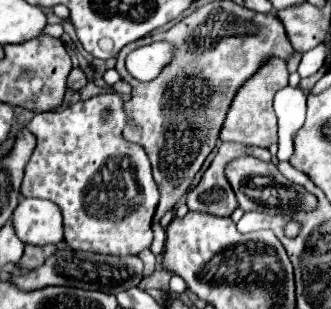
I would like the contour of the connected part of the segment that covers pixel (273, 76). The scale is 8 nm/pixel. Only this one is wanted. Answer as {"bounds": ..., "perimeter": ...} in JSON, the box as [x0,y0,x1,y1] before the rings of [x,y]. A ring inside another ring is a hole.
{"bounds":[220,56,288,148],"perimeter":[[[272,56],[272,60],[268,60],[268,64],[262,64],[260,72],[256,72],[256,76],[252,76],[252,80],[246,80],[246,84],[240,86],[240,92],[236,92],[236,96],[228,108],[228,116],[222,124],[220,140],[238,142],[238,144],[246,144],[246,146],[260,146],[260,148],[268,148],[270,144],[276,144],[278,126],[276,126],[276,114],[272,108],[272,98],[284,86],[288,86],[286,62],[276,60]]]}

